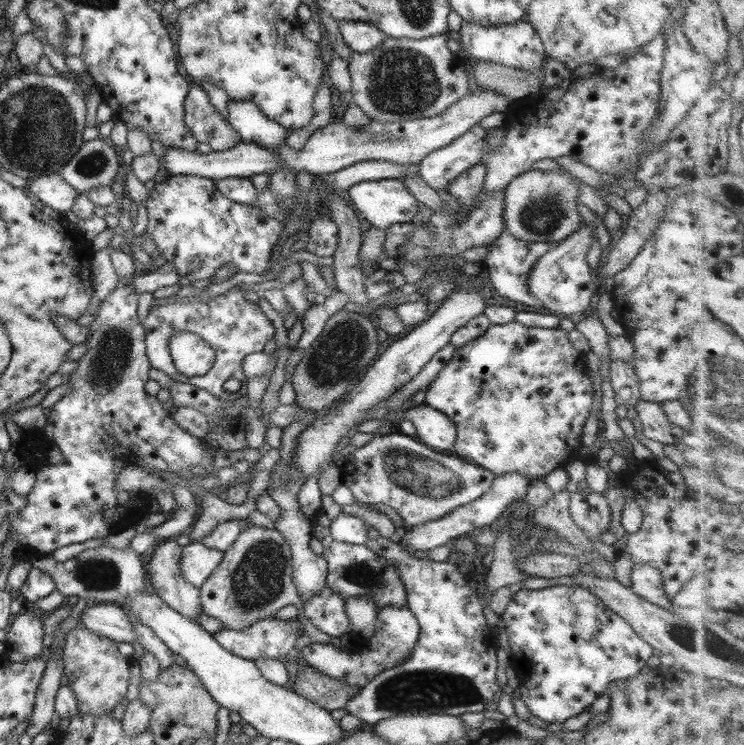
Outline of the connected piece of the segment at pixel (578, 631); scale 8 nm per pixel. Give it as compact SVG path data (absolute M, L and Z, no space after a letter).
M553 585L551 587L544 587L541 589L519 589L512 594L511 600L508 602L505 610L500 616L505 623L508 634L508 644L510 648L511 659L509 666L515 672L518 680L518 692L521 700L529 709L530 714L543 720L547 723L562 723L567 718L579 714L582 707L589 706L597 696L603 694L605 687L614 680L623 680L630 676L635 676L640 668L645 665L647 658L653 654L653 648L649 646L644 640L633 632L633 629L619 616L615 615L611 610L607 609L599 597L591 594L588 590L579 587L578 585Z

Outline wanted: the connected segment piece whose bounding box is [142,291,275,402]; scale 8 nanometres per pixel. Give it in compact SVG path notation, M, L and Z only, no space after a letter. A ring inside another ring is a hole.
M229 291L221 295L213 295L213 298L207 301L191 301L191 303L186 301L187 298L182 298L149 310L142 327L145 329L144 347L150 367L164 372L173 381L191 383L223 401L234 402L245 397L247 377L241 371L241 360L251 352L261 352L265 342L273 338L275 329L259 306L243 299L243 295L244 291ZM173 331L195 333L212 348L214 361L210 370L204 372L203 376L186 377L175 370L167 348L168 338ZM229 378L235 378L240 382L239 389L232 393L223 390L223 382Z

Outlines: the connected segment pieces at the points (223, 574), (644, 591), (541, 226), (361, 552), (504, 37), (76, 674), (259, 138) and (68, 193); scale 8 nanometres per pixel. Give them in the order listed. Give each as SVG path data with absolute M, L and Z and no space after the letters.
M253 525L241 531L231 547L223 552L223 560L217 565L217 568L207 576L198 588L198 597L201 613L219 620L222 628L227 630L243 630L259 620L273 617L284 606L293 605L298 610L296 620L303 627L303 635L308 636L311 643L330 643L330 636L319 632L303 617L303 604L292 581L291 552L289 552L289 546L285 544L285 540L275 530L267 530Z
M635 564L630 573L630 589L642 600L665 611L671 611L676 601L667 600L663 590L662 576L649 564Z
M529 169L518 174L504 188L502 219L504 230L513 238L529 243L557 242L575 232L582 219L577 213L577 178L560 170Z
M329 495L320 496L321 508L310 522L312 537L321 543L323 552L320 557L327 563L326 585L345 602L347 598L371 598L378 610L383 606L401 608L406 606L407 599L403 592L403 583L397 576L394 567L383 557L372 553L364 545L335 542L329 536L329 525L341 513L340 507L333 502Z
M517 20L513 24L497 25L489 28L463 22L457 39L461 42L461 51L479 61L499 64L511 69L536 72L545 58L542 42L535 30L528 24Z
M77 625L65 634L63 643L63 679L74 694L79 713L103 716L111 712L119 702L125 702L131 659L120 654L114 641Z
M228 101L225 117L229 126L239 134L240 141L254 142L266 149L276 149L288 136L283 126L269 120L251 101Z
M59 173L27 180L26 190L31 191L43 204L60 213L67 212L78 195Z

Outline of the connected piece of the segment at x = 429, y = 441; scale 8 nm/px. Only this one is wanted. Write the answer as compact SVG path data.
M425 404L404 410L404 415L415 428L414 438L434 451L451 453L456 439L456 426L450 418Z

